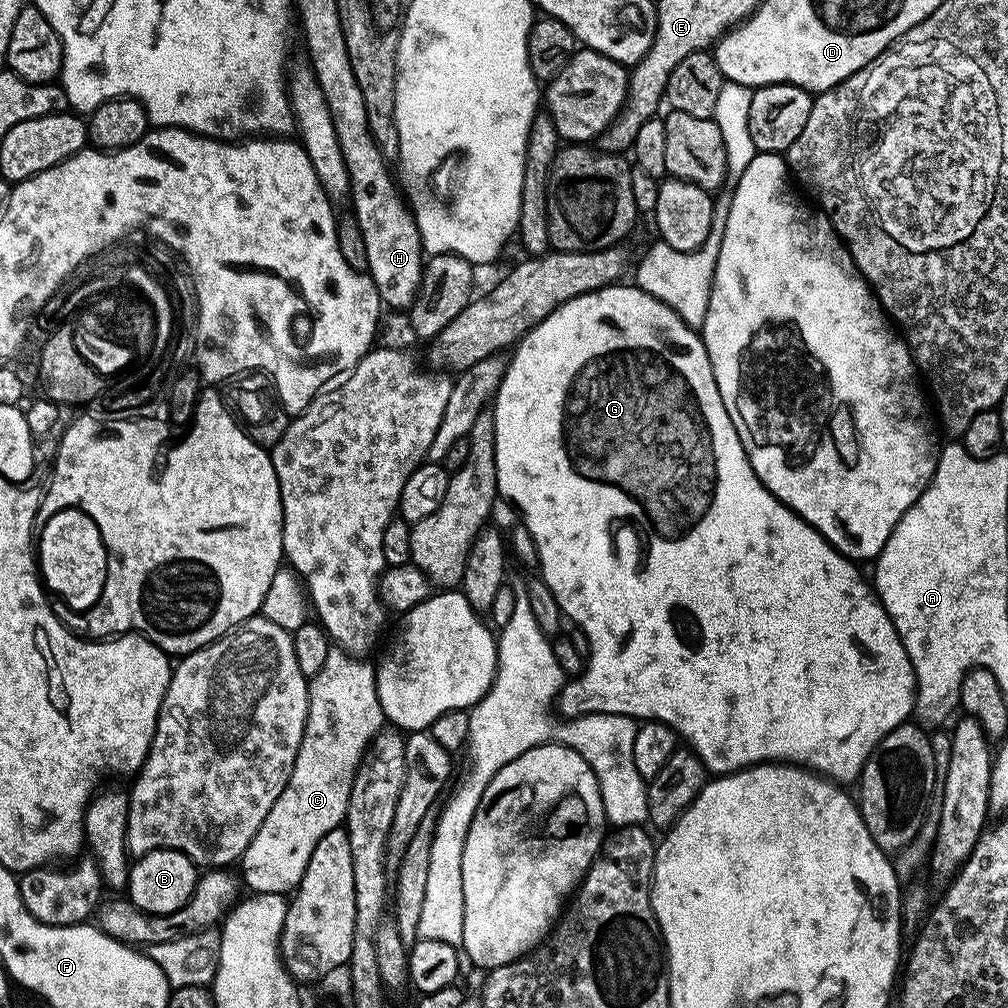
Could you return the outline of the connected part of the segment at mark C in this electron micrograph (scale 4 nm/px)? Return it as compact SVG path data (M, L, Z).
M329 647L325 665L316 676L309 679L307 724L290 778L238 862L239 869L242 868L241 881L247 889L250 888L248 890L251 893L285 895L299 887L314 847L323 835L343 825L356 769L371 739L383 729L385 722L381 703L378 702L375 667L366 663L365 659L351 656L338 647Z

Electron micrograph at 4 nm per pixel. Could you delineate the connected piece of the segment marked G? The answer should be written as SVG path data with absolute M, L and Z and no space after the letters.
M624 282L609 284L606 288L599 288L597 292L587 292L578 298L566 301L562 306L555 308L547 318L538 322L515 345L504 369L504 377L500 383L500 389L495 394L494 403L490 411L494 418L494 458L496 459L496 486L501 497L504 496L510 503L516 504L521 512L522 522L530 530L534 538L534 546L538 546L538 576L550 586L554 598L558 602L561 612L569 621L572 620L588 635L588 644L592 647L590 663L580 673L576 684L565 687L554 701L554 708L565 720L577 720L579 716L594 716L598 710L610 716L631 716L637 722L657 720L676 731L677 737L686 739L687 747L693 749L698 759L704 763L709 773L716 776L726 776L729 772L739 772L754 764L765 762L787 762L797 766L803 766L841 786L859 781L860 772L870 754L894 730L898 725L905 723L913 715L916 702L916 676L912 673L912 663L902 646L902 642L896 633L896 627L892 625L892 619L886 614L886 610L880 604L880 598L876 595L873 585L864 581L864 576L859 572L857 565L848 557L843 556L837 548L830 546L814 526L810 526L797 512L787 508L782 501L754 474L754 470L748 461L746 450L738 438L738 430L734 430L734 422L730 422L730 414L722 402L722 394L718 394L718 382L714 382L714 370L710 366L708 351L704 345L701 333L694 328L688 328L670 306L658 302L650 294L646 294L641 288L629 286Z

